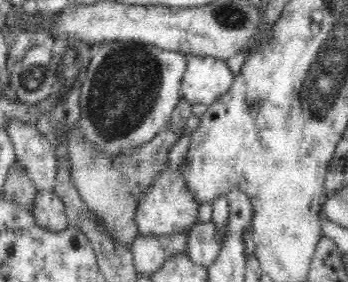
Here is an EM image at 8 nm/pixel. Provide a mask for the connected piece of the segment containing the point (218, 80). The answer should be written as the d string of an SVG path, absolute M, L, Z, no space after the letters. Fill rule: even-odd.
M203 55L187 56L180 88L181 98L185 98L192 106L211 106L229 92L233 82L233 72L226 60Z

